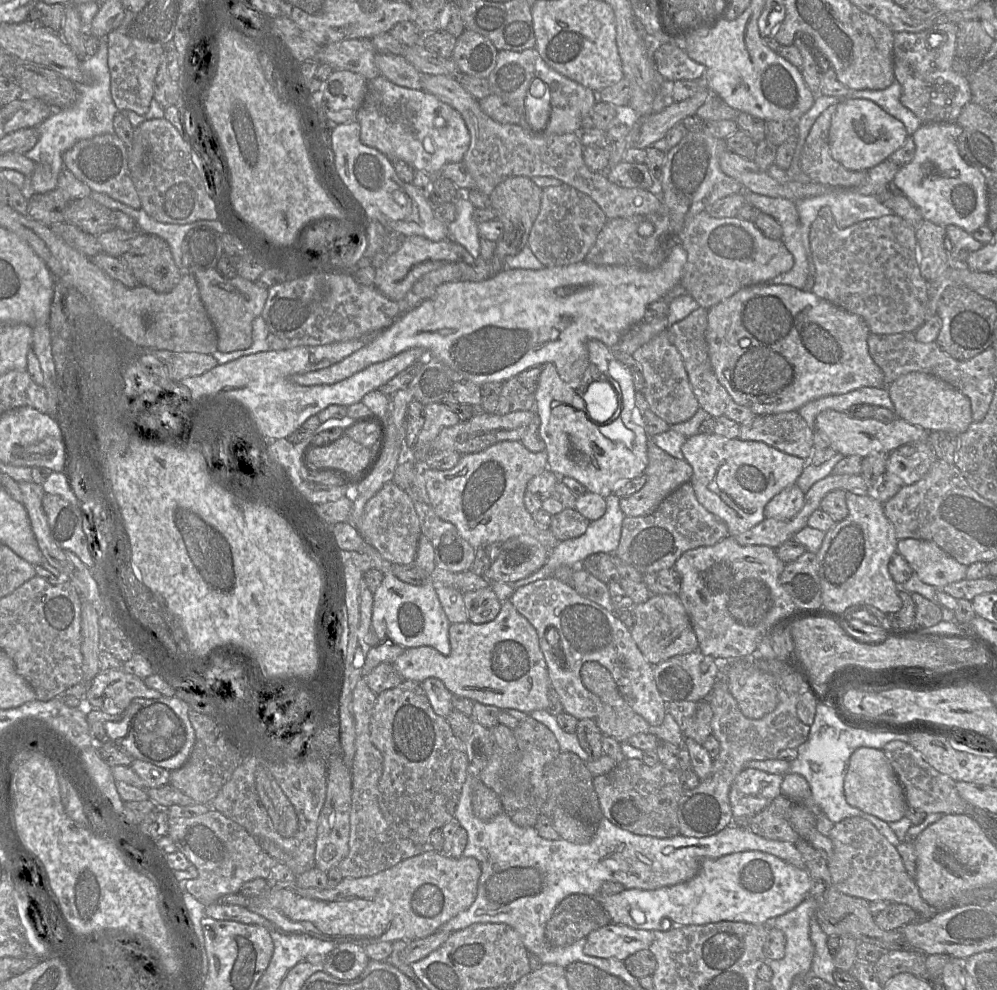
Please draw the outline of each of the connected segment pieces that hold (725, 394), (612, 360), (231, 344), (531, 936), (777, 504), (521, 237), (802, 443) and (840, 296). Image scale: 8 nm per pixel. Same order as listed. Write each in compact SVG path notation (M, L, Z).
M700 306L687 317L669 326L668 337L682 356L692 391L700 407L716 418L724 415L729 399L732 397L726 388L719 382L711 365L706 340L707 326L708 309Z
M592 339L587 342L588 359L591 364L594 364L600 373L599 380L607 380L611 383L619 400L621 402L621 412L619 418L624 426L634 433L634 444L632 449L628 449L623 442L612 441L608 439L601 431L601 425L591 419L587 412L586 404L583 395L588 386L599 380L593 380L588 367L584 374L573 381L564 382L552 363L547 363L542 366L538 387L535 391L535 407L534 412L540 419L540 435L546 445L548 454L548 467L551 472L559 477L570 477L581 483L587 491L598 494L603 498L607 498L614 494L615 489L624 481L634 479L642 475L648 465L647 444L649 435L644 426L644 420L640 410L635 405L636 389L633 382L633 377L630 370L620 363L613 355L612 350L603 342Z
M216 268L198 271L194 275L202 303L217 331L218 351L229 353L248 349L253 341L252 322L262 314L269 288L239 275L226 278Z
M467 777L454 814L468 834L468 842L462 856L475 858L481 866L477 896L469 908L454 916L438 931L454 932L475 923L507 924L518 932L527 951L535 954L542 964L555 964L565 968L573 961L586 961L585 957L588 957L583 952L586 937L566 947L552 947L547 943L545 937L545 927L554 909L571 894L597 896L603 883L608 881L618 882L626 889L655 890L664 886L672 886L693 878L704 859L715 859L750 850L766 852L798 868L805 868L804 860L795 844L764 838L753 833L747 826L738 824L729 825L709 837L697 838L677 835L670 838L657 838L623 830L603 817L596 825L593 838L587 844L576 844L561 838L547 840L542 838L534 827L516 825L504 811L489 821L479 819L473 812L471 800L473 787L477 780L475 777Z
M796 483L784 488L766 504L765 518L789 521L802 509L804 496Z
M515 176L498 184L489 195L490 207L495 211L496 219L503 224L503 233L495 249L498 258L516 255L528 244L531 228L540 211L542 190L531 178Z
M788 411L757 415L752 421L740 425L739 438L762 441L812 464L814 431L798 411Z
M830 208L820 210L810 231L816 277L812 292L863 318L872 334L915 333L928 318L929 283L919 269L916 228L894 214L867 219L848 228L837 227Z

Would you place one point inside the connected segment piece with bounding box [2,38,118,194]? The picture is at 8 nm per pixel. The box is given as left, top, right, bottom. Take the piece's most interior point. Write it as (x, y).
(92, 114)

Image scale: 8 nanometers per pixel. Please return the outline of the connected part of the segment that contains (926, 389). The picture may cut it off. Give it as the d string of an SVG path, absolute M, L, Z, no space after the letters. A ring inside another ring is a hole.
M907 373L896 379L887 389L896 416L928 432L945 431L959 437L973 422L969 398L930 374Z

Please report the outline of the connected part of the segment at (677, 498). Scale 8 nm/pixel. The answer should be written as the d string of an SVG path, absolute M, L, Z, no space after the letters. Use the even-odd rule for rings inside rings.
M686 482L670 493L650 515L625 516L614 556L644 575L672 568L685 551L712 546L728 536L726 523L698 502L692 485Z

